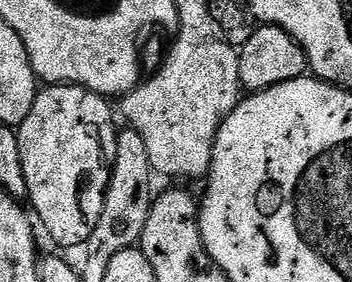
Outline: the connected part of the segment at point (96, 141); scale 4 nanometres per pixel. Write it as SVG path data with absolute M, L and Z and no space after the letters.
M48 85L37 92L34 99L34 107L30 107L30 115L16 129L18 135L18 147L22 151L22 171L26 175L26 187L28 188L27 200L32 201L30 209L33 214L44 224L44 229L60 245L80 245L83 246L94 235L94 227L98 227L98 219L102 219L102 207L106 199L108 190L108 180L112 178L110 166L116 159L116 134L118 125L112 122L112 109L107 100L101 97L99 93L91 93L81 85Z

